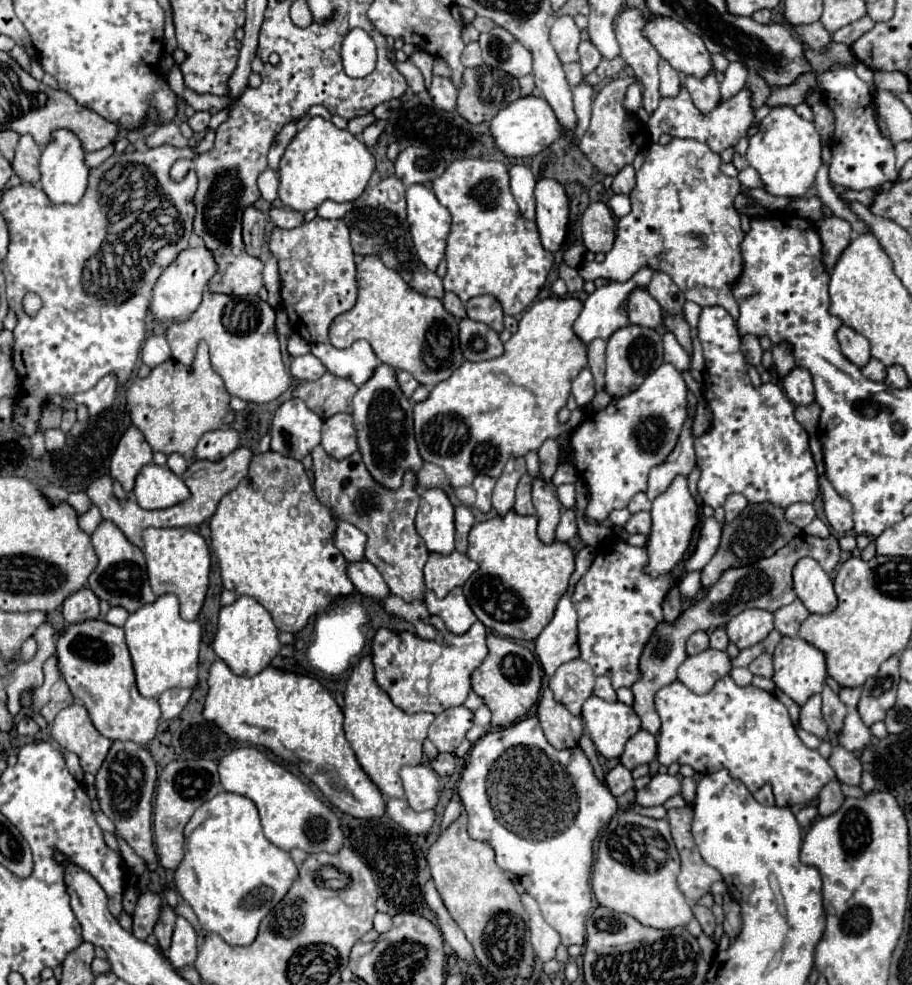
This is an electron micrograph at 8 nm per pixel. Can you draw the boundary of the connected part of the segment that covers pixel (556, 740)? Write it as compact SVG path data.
M549 689L543 691L537 707L537 717L547 741L555 749L573 749L579 745L583 735L583 719L571 715L563 705L559 705Z

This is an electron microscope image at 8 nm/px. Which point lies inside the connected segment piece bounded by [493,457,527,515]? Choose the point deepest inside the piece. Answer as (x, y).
(504, 493)

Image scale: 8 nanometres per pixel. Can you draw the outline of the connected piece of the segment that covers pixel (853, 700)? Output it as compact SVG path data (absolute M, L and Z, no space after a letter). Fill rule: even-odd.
M845 687L845 689L841 689L841 693L839 693L839 699L841 699L847 707L857 707L859 697L861 697L861 689L859 689L859 687L855 687L855 689Z

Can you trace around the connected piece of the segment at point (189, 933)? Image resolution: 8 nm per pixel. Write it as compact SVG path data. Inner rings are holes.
M177 917L173 943L167 951L167 957L177 969L189 967L197 959L197 935L191 923L183 917Z

